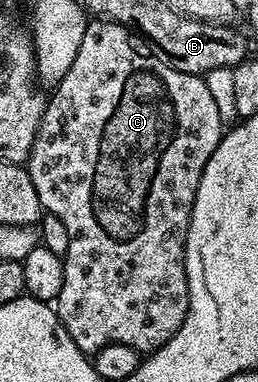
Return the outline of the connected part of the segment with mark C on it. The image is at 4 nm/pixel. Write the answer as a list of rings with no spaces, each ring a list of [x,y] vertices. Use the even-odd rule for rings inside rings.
[[[101,18],[91,19],[87,23],[83,42],[72,66],[68,67],[62,80],[53,85],[51,92],[54,93],[51,96],[49,93],[46,100],[42,121],[30,151],[28,171],[43,209],[49,215],[60,218],[64,226],[68,226],[68,250],[62,261],[64,286],[60,286],[56,301],[58,319],[61,320],[64,330],[68,330],[72,342],[76,342],[76,346],[80,346],[84,353],[93,354],[109,344],[123,344],[138,349],[139,353],[149,354],[173,338],[188,314],[190,299],[186,277],[186,239],[190,215],[200,178],[204,174],[204,166],[208,166],[212,150],[216,150],[224,135],[224,125],[219,112],[216,111],[216,101],[203,77],[176,70],[169,60],[155,54],[151,45],[137,31],[131,30],[125,24],[118,24],[115,20]]]

